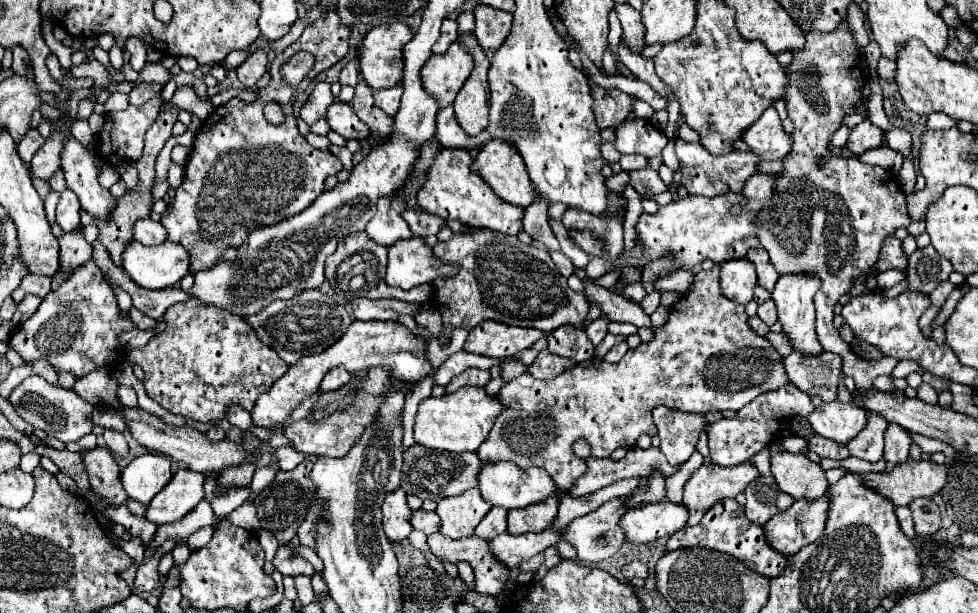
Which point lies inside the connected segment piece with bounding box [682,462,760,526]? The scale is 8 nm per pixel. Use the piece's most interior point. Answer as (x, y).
(709, 484)

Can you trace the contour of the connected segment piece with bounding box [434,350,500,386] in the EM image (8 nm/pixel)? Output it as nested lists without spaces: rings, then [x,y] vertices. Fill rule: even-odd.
[[[466,350],[450,356],[442,366],[440,370],[436,372],[436,378],[434,378],[434,384],[436,386],[446,386],[450,378],[454,378],[456,374],[460,374],[462,370],[466,370],[468,366],[476,366],[476,368],[484,368],[488,370],[490,366],[498,364],[500,360],[494,360],[494,358],[482,358],[482,356],[474,356],[474,354],[468,354]]]

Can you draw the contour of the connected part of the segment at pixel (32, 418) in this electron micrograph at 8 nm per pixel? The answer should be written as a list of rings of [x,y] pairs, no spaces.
[[[32,374],[28,376],[22,384],[18,384],[12,394],[10,394],[10,404],[14,406],[14,410],[32,426],[44,430],[48,436],[54,436],[58,440],[66,442],[76,442],[82,436],[92,432],[92,410],[94,406],[84,402],[76,392],[72,390],[64,390],[60,386],[54,386],[50,382],[46,382],[46,378],[42,378],[40,374]]]

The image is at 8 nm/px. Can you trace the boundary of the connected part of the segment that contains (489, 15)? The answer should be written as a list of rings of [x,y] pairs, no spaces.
[[[476,4],[474,16],[476,16],[474,36],[478,38],[480,46],[484,48],[484,54],[490,58],[498,50],[498,46],[502,46],[502,42],[506,40],[506,34],[510,32],[512,14],[494,10],[492,6]]]

